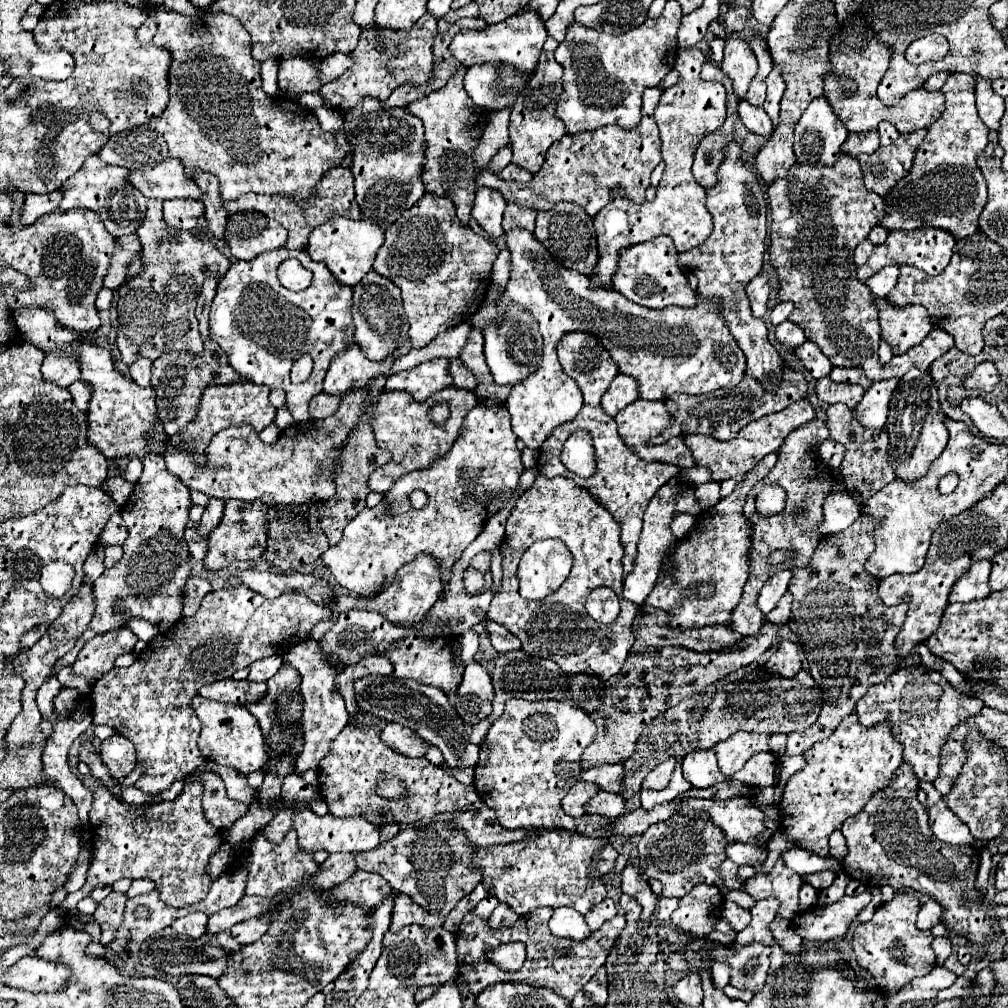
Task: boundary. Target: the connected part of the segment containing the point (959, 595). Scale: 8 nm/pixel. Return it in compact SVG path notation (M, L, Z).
M978 560L974 562L968 572L954 584L952 596L948 596L950 602L974 602L982 600L990 594L988 586L990 576L990 560Z

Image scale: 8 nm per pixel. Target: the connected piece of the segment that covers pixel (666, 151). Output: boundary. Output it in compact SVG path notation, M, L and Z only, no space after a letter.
M698 48L678 50L674 68L680 72L680 82L662 92L660 104L654 112L662 136L662 160L666 162L656 198L651 202L636 204L627 201L622 195L622 189L616 188L614 200L594 216L600 260L594 270L596 276L592 278L592 286L610 284L618 268L620 252L632 244L640 244L666 234L674 240L676 250L684 252L700 246L712 232L712 216L704 206L706 192L692 176L692 162L700 140L726 120L726 88L720 82L702 80L702 64L704 54Z

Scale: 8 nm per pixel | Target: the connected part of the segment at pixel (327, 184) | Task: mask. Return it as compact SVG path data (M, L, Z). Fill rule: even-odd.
M336 166L332 170L328 170L324 174L324 178L318 184L318 194L314 198L312 204L294 204L292 198L288 196L266 196L266 194L244 194L242 198L224 204L228 212L238 212L238 210L258 210L262 214L266 214L268 218L278 220L286 230L288 230L288 242L286 248L288 250L304 250L308 244L308 232L320 224L324 224L326 220L334 218L334 216L346 216L352 220L360 220L362 212L354 200L354 184L352 184L352 172L344 166Z

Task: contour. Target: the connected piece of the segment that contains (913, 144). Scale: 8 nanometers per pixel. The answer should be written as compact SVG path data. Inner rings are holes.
M926 130L900 134L894 144L880 146L874 154L858 156L866 188L884 196L902 176L906 176L906 172L912 166L914 152L924 140L924 136Z

